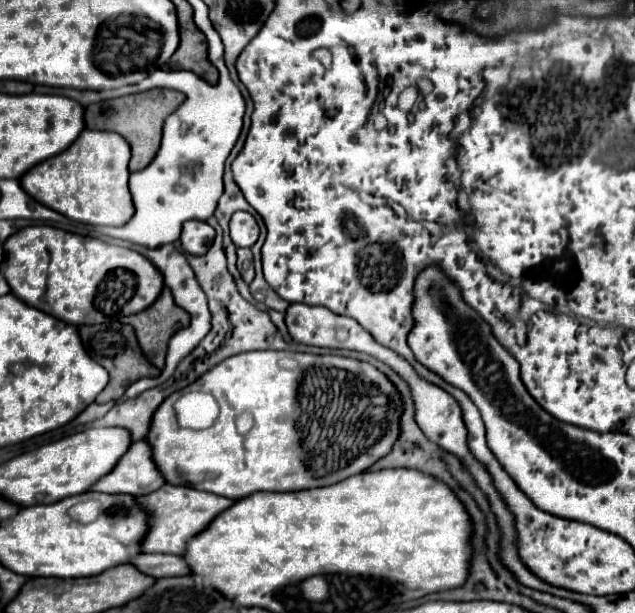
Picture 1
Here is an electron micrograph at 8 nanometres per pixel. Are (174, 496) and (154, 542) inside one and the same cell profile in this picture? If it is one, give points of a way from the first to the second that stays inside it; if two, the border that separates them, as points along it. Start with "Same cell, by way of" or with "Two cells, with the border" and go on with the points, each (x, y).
Same cell, by way of (163, 518)

